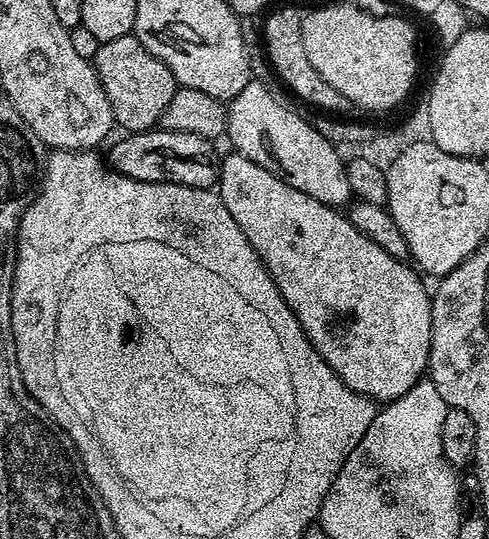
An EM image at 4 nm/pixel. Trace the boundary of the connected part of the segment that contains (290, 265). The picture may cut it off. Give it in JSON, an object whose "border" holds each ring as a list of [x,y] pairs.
{"border":[[[229,151],[229,154],[221,157],[219,192],[227,211],[231,211],[231,219],[235,219],[235,223],[239,223],[243,235],[247,235],[247,243],[251,243],[251,247],[255,247],[259,259],[271,275],[275,287],[279,287],[279,295],[283,295],[287,307],[291,307],[295,319],[299,319],[307,339],[315,347],[315,351],[319,351],[321,358],[333,368],[335,375],[339,375],[339,379],[343,379],[343,383],[347,383],[347,387],[367,395],[378,403],[388,403],[407,395],[407,391],[411,391],[411,387],[415,387],[415,383],[426,376],[431,351],[431,307],[433,302],[430,290],[428,288],[425,290],[418,270],[412,264],[387,255],[387,251],[383,251],[383,247],[379,247],[379,243],[371,243],[371,239],[367,239],[367,235],[355,231],[355,227],[344,212],[338,211],[334,206],[319,203],[319,199],[315,199],[311,195],[303,195],[303,191],[291,187],[282,177],[277,177],[271,171],[259,167],[259,163],[251,163],[251,159],[247,159],[239,152]]]}

